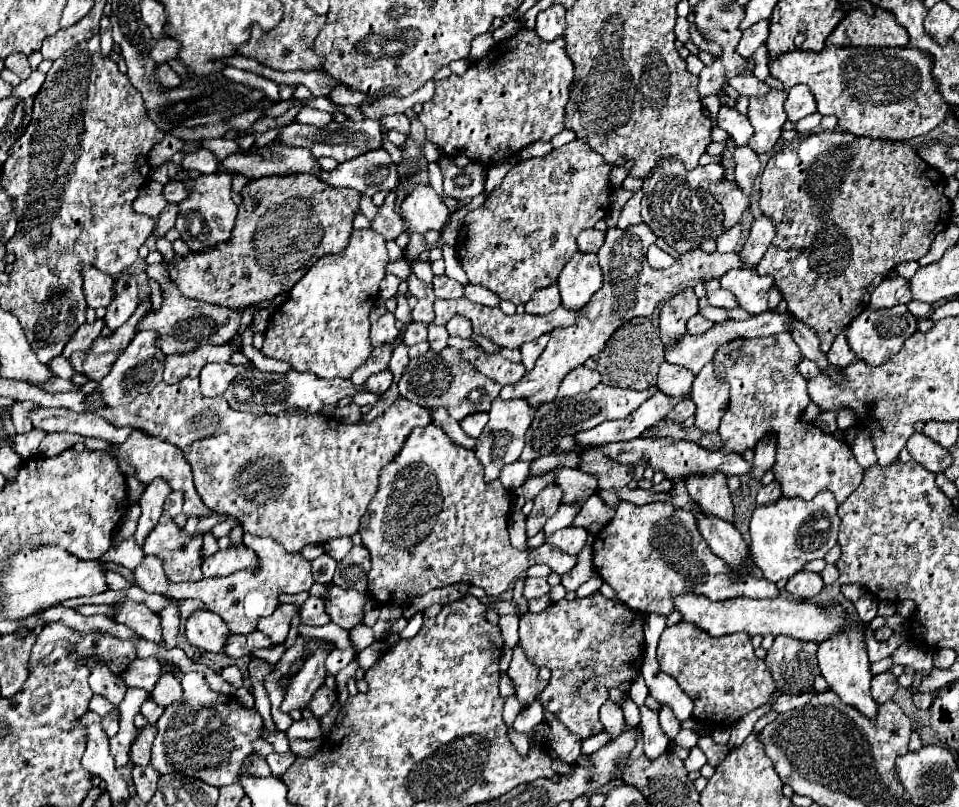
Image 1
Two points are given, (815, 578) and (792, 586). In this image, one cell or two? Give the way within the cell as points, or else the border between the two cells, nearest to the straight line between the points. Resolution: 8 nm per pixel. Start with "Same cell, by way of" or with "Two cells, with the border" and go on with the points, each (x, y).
Same cell, by way of (798, 580)

